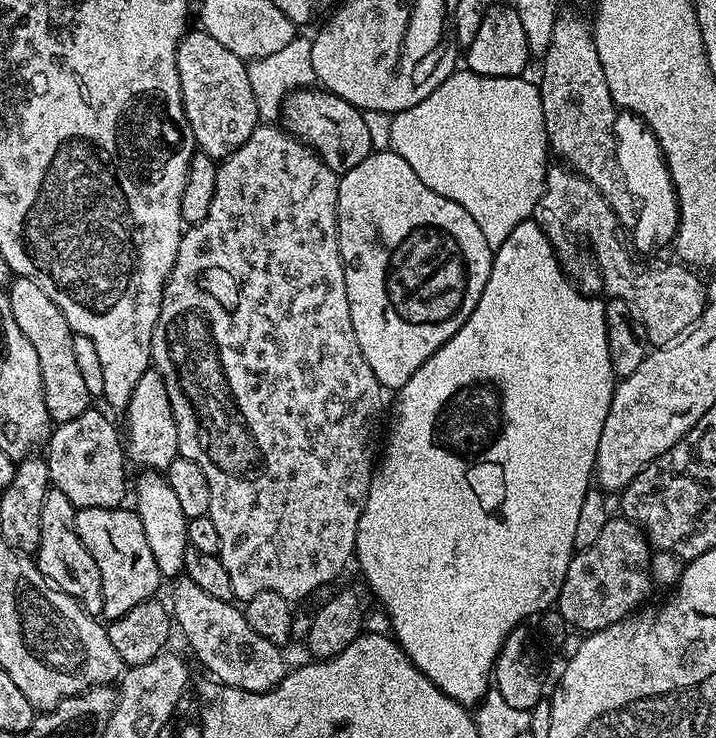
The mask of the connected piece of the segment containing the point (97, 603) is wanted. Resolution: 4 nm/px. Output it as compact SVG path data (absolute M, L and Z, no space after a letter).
M49 487L46 498L42 502L40 549L34 553L34 559L45 580L62 589L70 598L77 600L85 612L100 614L102 613L102 582L98 574L98 566L94 558L90 558L90 550L86 550L86 546L76 533L77 511L70 498L62 494L62 490Z

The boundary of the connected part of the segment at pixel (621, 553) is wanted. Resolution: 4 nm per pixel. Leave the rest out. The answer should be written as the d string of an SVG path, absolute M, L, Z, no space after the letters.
M609 518L602 534L598 534L598 542L573 555L560 587L559 613L572 628L585 628L583 631L588 634L629 619L654 588L650 573L653 553L640 525L623 518Z

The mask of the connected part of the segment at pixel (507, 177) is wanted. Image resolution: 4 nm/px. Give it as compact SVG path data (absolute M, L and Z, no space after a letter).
M457 70L447 76L430 94L426 94L426 98L422 98L422 102L418 102L418 106L410 106L393 116L386 112L369 112L366 116L368 129L372 135L373 149L384 150L390 145L391 151L406 158L406 162L410 162L410 170L414 170L414 174L418 174L418 178L422 178L422 182L426 182L426 186L430 186L430 190L434 190L434 194L442 194L446 198L458 202L458 206L462 206L462 210L466 210L466 214L470 214L470 218L474 218L474 222L478 222L478 230L482 230L482 238L486 238L486 242L493 250L500 248L502 242L506 242L506 238L510 238L510 230L514 230L514 226L529 219L533 215L532 211L534 213L537 211L540 195L544 192L544 172L542 167L540 168L540 132L542 136L542 128L541 125L539 128L538 125L532 124L534 84L526 79L523 75L488 77L469 70Z

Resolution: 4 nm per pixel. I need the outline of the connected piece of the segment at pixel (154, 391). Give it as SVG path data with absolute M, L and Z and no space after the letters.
M148 367L138 378L138 386L134 386L134 394L126 409L128 415L128 432L126 428L126 452L141 465L144 470L167 470L170 462L174 462L180 451L178 446L178 426L174 418L174 410L170 410L170 394L166 394L166 382L162 382L162 374L155 367Z

